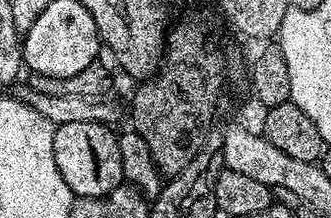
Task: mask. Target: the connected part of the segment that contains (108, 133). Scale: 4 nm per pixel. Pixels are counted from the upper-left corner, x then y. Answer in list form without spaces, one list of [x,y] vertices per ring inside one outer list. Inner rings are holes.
[[[64,123],[54,130],[52,151],[56,155],[56,167],[60,175],[64,175],[64,183],[74,192],[75,197],[109,197],[111,191],[123,184],[122,164],[120,163],[120,147],[118,133],[109,125],[100,123]]]

